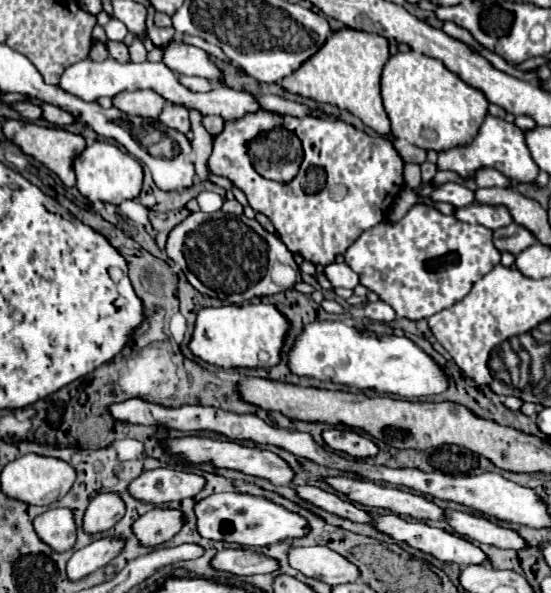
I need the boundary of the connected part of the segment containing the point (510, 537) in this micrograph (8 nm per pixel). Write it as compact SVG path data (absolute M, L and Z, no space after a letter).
M446 510L444 520L448 522L450 528L454 528L458 536L476 540L480 544L492 544L496 548L516 548L516 550L524 546L524 540L514 530L500 528L482 516Z

